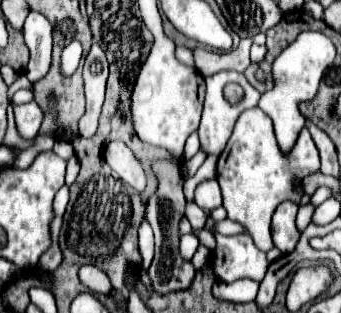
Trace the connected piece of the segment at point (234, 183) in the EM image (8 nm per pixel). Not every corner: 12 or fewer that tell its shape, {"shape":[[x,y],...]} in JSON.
{"shape":[[261,108],[245,110],[217,162],[227,218],[269,252],[277,204],[309,202],[319,170],[307,128],[281,152]]}

